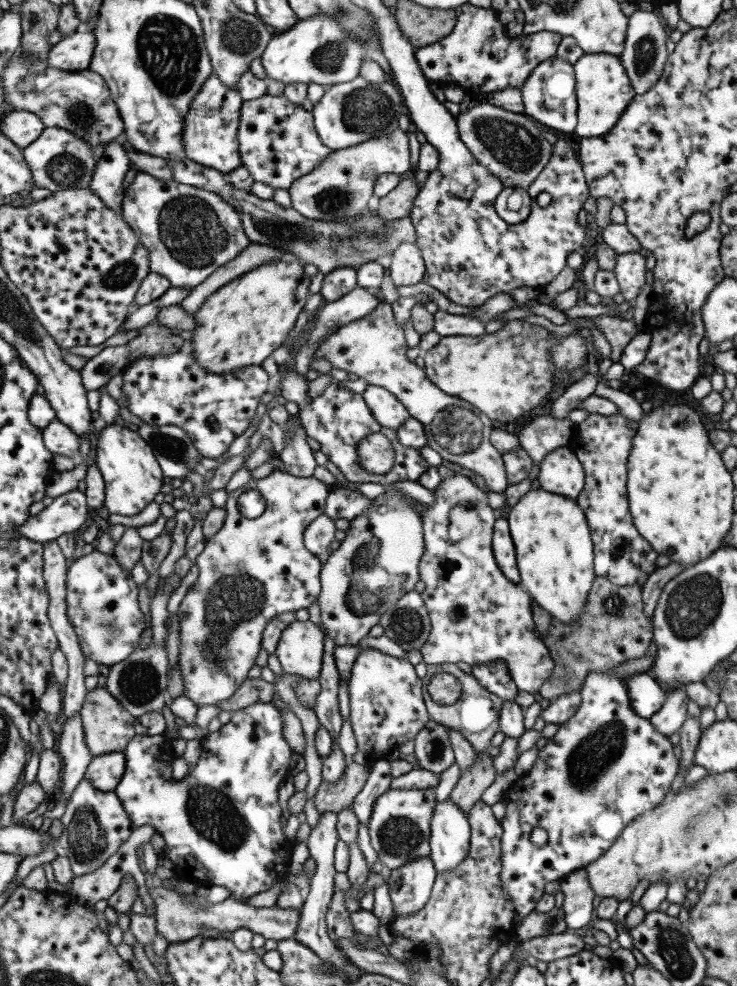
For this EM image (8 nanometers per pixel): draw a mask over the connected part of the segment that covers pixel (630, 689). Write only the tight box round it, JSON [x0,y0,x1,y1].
[624,671,666,719]

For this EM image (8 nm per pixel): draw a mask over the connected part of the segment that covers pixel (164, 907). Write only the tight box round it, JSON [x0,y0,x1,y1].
[145,883,299,944]

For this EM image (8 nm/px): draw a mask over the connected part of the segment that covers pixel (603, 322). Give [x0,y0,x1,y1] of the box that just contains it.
[585,315,636,362]

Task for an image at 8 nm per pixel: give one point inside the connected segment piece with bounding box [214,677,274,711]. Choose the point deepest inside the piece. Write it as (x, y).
(252, 690)

